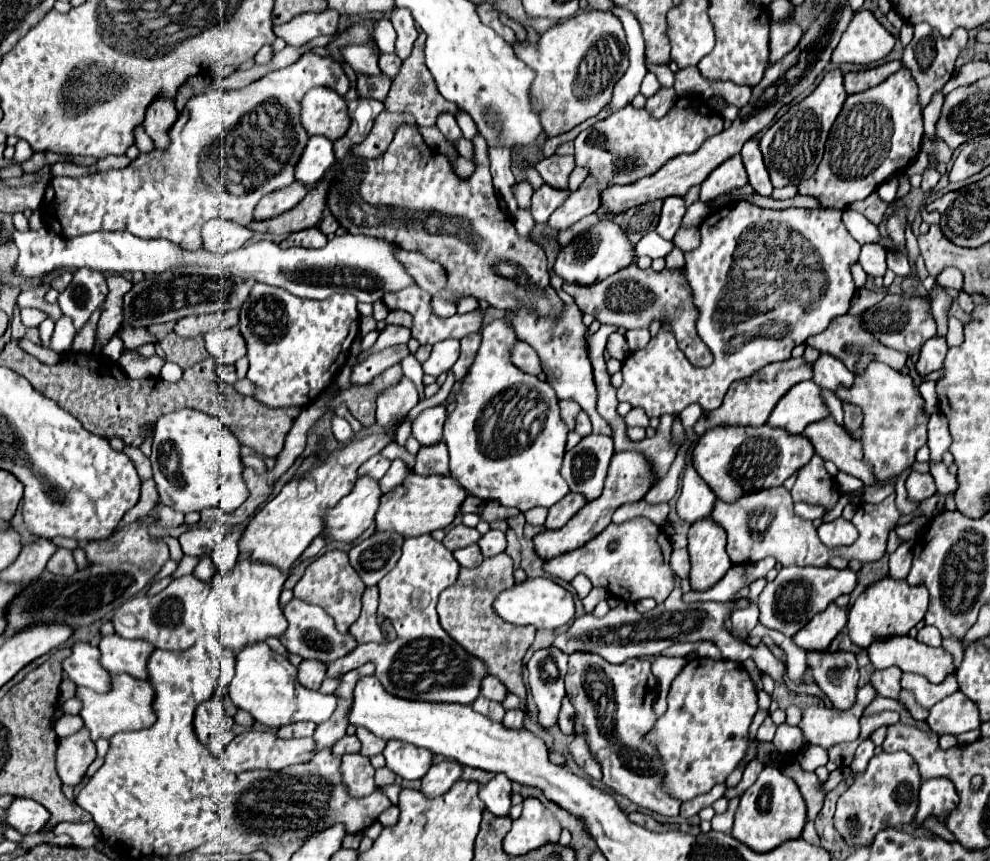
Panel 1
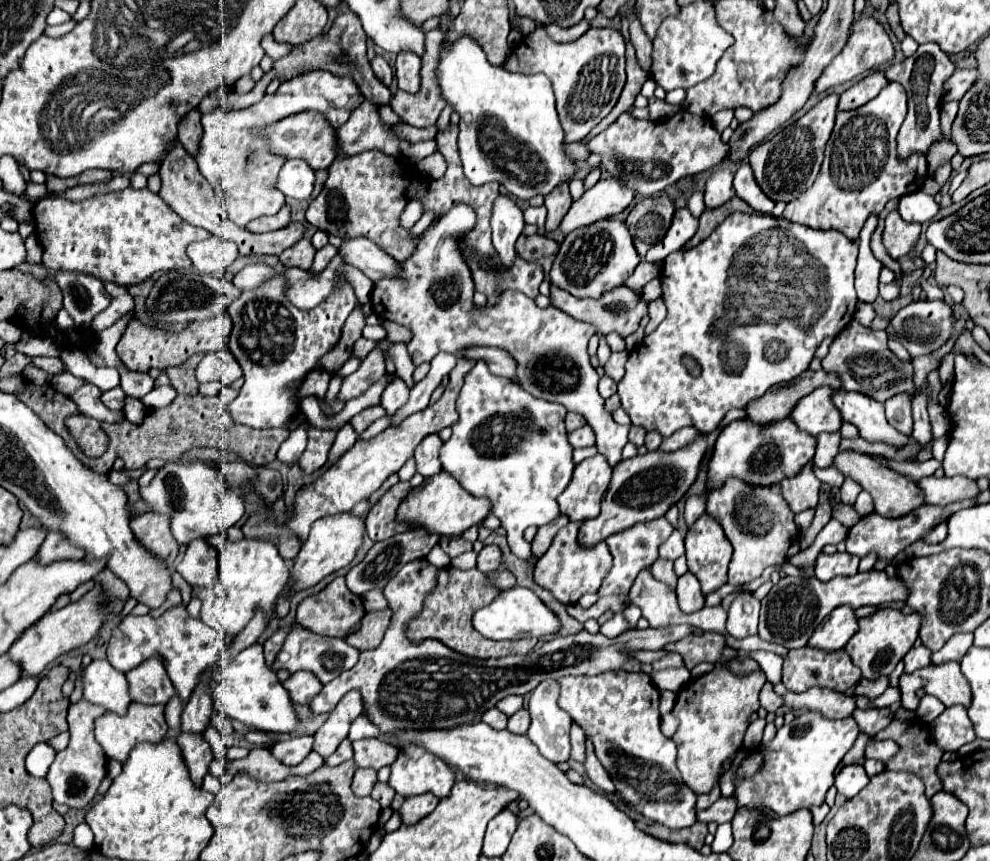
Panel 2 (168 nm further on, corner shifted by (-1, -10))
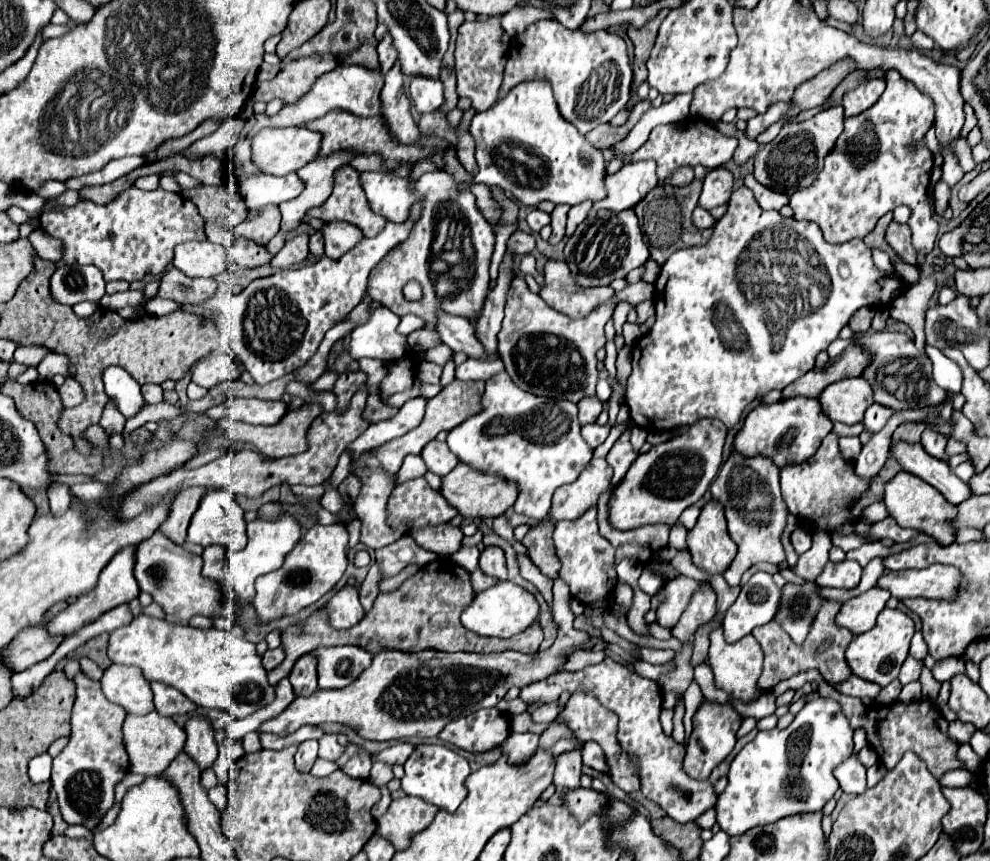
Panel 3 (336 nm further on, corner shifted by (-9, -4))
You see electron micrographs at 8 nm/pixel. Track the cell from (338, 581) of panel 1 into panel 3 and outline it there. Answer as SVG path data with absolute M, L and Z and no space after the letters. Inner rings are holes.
M344 585L340 591L336 591L320 611L328 615L328 623L332 629L350 629L364 617L358 589L352 585Z

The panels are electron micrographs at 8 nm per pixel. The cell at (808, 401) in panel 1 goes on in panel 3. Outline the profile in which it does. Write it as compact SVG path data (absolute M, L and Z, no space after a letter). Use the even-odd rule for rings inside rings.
M864 377L856 379L844 379L828 385L820 397L820 409L822 413L832 421L840 421L844 425L854 425L860 423L864 417L864 409L874 401L872 397L872 387Z

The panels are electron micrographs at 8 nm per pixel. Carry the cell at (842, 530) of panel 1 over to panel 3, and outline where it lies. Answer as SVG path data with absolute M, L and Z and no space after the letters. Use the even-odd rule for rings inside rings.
M844 559L840 563L828 563L826 571L816 579L820 587L856 587L862 577L862 567L858 561Z

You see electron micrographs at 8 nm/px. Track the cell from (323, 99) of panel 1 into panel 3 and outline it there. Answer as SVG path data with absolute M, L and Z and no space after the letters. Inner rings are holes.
M306 125L262 129L252 141L252 157L254 157L252 161L256 161L256 165L260 165L262 173L286 175L286 173L298 171L304 165L308 165L310 161L314 161L320 153L320 145L322 145L322 133L312 131Z

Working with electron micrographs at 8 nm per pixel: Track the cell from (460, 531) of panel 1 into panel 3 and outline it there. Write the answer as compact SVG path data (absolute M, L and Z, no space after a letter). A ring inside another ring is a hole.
M438 525L438 527L424 527L424 529L414 529L412 537L416 537L418 545L424 545L424 549L434 549L438 555L446 553L456 553L462 547L464 533L460 527L450 527L450 525Z

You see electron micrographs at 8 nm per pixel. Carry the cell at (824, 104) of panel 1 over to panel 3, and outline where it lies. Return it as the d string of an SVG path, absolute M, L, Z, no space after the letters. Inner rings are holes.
M836 105L820 111L808 121L784 125L778 137L762 145L760 151L756 153L754 157L756 181L784 195L794 195L794 191L810 187L824 167L824 157L832 151L838 135L842 133L842 123L844 123L844 111L842 105Z

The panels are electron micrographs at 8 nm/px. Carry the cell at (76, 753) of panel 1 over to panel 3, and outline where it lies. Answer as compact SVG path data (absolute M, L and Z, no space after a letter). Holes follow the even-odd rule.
M84 673L74 677L76 697L72 709L70 743L54 759L52 787L58 793L58 803L64 821L70 825L86 825L94 829L102 815L114 805L114 785L128 773L128 755L122 745L120 725L126 711L106 699L98 681L88 679Z

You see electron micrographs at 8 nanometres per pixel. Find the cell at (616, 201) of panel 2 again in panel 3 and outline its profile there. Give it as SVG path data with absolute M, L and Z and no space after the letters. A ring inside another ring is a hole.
M654 161L626 163L614 175L606 175L606 179L604 179L606 197L602 201L596 201L596 205L592 205L592 209L594 211L596 209L612 209L612 211L632 209L656 185L658 185L658 179L656 179Z

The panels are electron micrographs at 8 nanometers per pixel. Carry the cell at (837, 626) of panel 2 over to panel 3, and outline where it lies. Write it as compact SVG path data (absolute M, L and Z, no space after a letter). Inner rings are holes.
M872 587L870 591L842 603L836 615L836 625L850 629L854 635L860 635L874 627L876 617L884 609L888 599L890 599L890 593L884 593L882 589Z

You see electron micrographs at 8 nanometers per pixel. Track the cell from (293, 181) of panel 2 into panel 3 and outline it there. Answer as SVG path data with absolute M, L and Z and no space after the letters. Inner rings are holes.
M288 173L282 177L276 175L256 175L256 177L235 178L229 175L225 181L228 193L235 193L244 199L246 207L262 209L268 203L284 203L288 199L298 197L304 191L304 181L296 173Z

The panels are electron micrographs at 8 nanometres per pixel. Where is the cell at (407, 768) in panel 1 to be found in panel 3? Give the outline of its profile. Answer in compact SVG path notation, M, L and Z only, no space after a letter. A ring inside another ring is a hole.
M430 743L418 745L412 751L412 757L406 759L404 771L406 771L404 777L402 777L404 793L422 797L424 801L430 801L438 809L456 811L456 807L466 797L464 779L470 775L470 765L462 755L458 755L456 751L452 751L452 749L444 747L444 745L430 745Z

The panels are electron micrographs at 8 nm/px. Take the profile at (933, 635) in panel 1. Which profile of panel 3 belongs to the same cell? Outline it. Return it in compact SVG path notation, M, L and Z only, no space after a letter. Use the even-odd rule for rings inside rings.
M908 655L908 659L904 661L904 665L902 665L902 669L900 669L900 675L898 675L900 683L906 685L906 683L910 683L910 681L916 681L916 679L920 677L922 667L924 667L924 661L922 661L922 659L914 659L912 655Z

